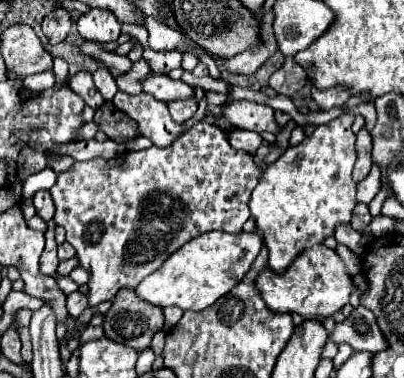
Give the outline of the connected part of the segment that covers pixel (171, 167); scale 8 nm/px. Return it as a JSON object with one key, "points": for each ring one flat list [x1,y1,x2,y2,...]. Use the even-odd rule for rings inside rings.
{"points":[[198,122,194,124,190,130,186,130,184,136,180,136,170,148,156,148,156,146,150,146,146,150,138,150,138,152,124,152,116,158,110,158,110,160,104,160,104,158,94,158,94,160,88,160,88,162,76,162,68,172,64,174,58,174,58,182,50,188,50,194,52,194,52,200,54,200,54,206,56,206,56,214,54,214,54,222,58,226,62,226,66,230,66,242,70,242,74,248,76,248,76,254,78,254,78,260,80,260,80,266,90,274,90,280,88,280,88,302,92,308,96,308,100,302,106,302,106,300,112,300,116,296,116,292,120,288,136,288,148,274,152,274,154,270,158,270,166,258,176,252,178,248,182,248,186,242,190,242,194,236,190,234,190,230,196,230,196,236,204,234,204,232,210,232,210,230,222,230,222,232,240,232,242,230,242,224,250,218,250,208,248,208,248,200,250,200,250,194,254,190,254,186,258,184,258,178,262,178,262,168,254,164,252,160,252,154,246,154,242,150,234,150,228,142,228,136,218,128,218,126,212,126,212,124,206,124,206,122]]}

